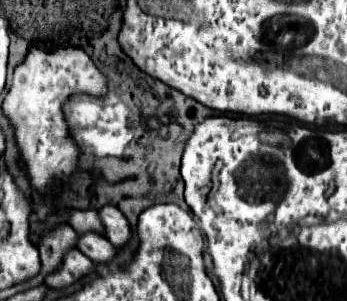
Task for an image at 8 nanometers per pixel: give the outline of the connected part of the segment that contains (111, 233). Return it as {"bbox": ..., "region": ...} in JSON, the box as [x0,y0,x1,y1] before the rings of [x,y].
{"bbox":[100,205,132,247],"region":[[[106,205],[100,209],[100,219],[106,227],[106,237],[116,245],[116,247],[124,247],[130,239],[132,239],[132,231],[130,231],[130,223],[128,219],[122,215],[120,209]]]}

